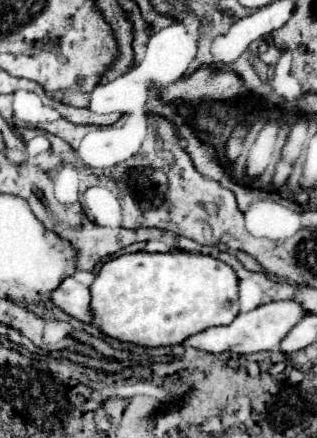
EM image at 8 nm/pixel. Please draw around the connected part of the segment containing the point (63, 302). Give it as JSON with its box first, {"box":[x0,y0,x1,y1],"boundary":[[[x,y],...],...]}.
{"box":[51,270,96,323],"boundary":[[[77,270],[57,291],[53,291],[51,299],[57,307],[61,307],[65,313],[73,315],[75,319],[83,323],[93,321],[93,311],[91,311],[91,291],[90,284],[96,275],[90,271]]]}

